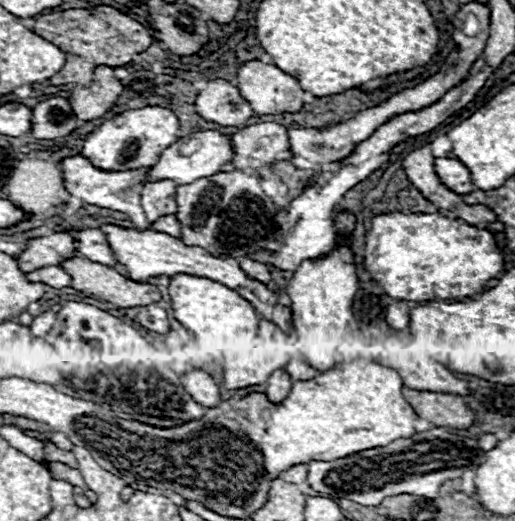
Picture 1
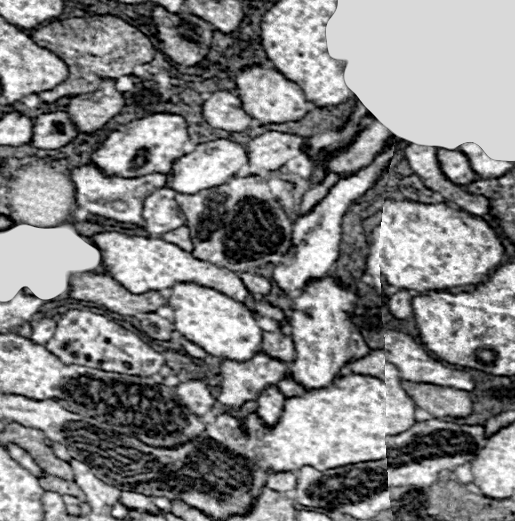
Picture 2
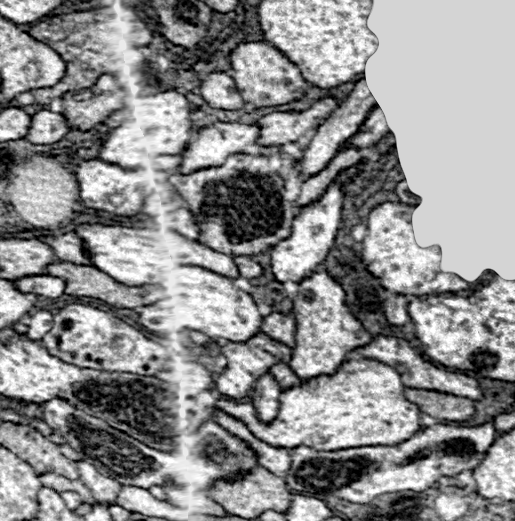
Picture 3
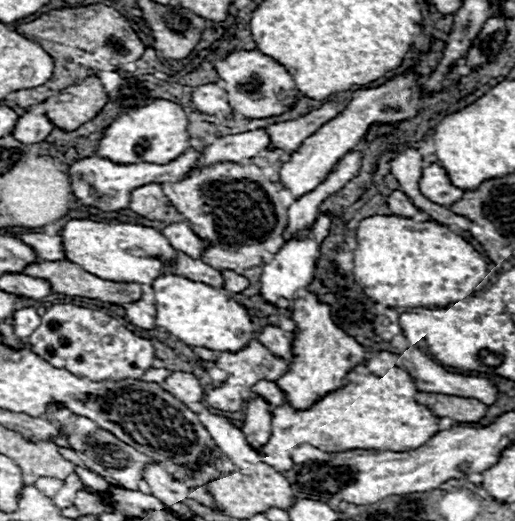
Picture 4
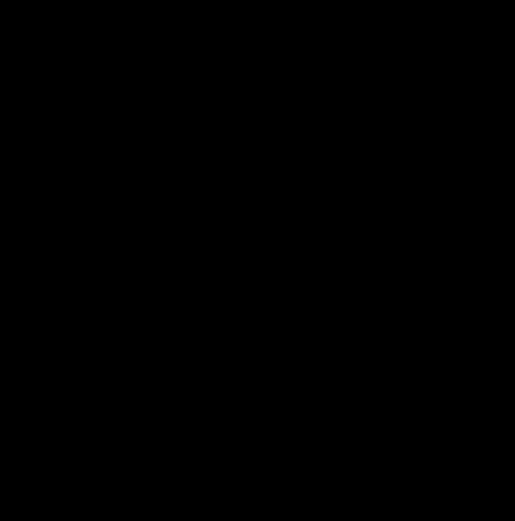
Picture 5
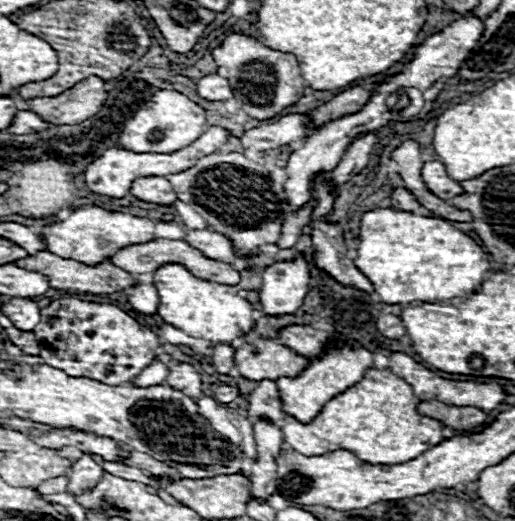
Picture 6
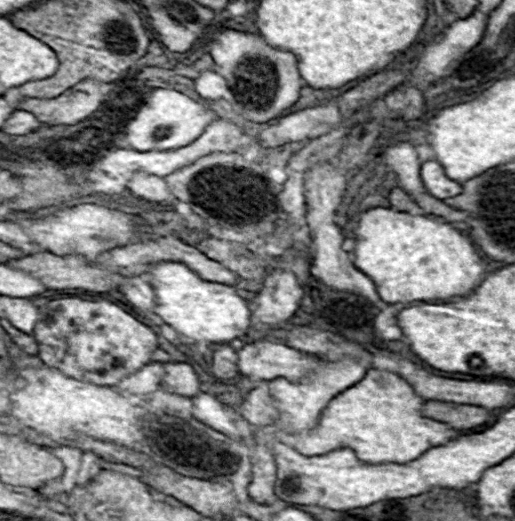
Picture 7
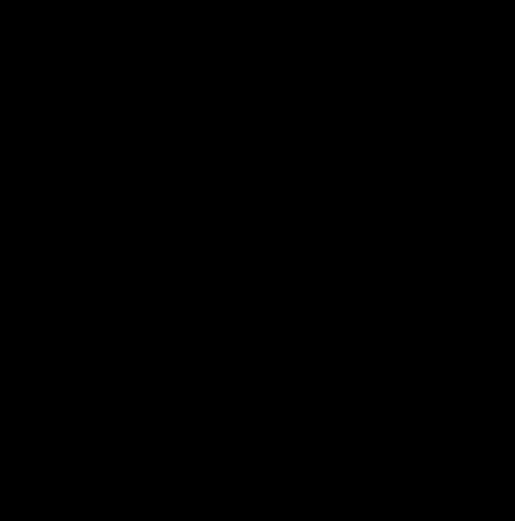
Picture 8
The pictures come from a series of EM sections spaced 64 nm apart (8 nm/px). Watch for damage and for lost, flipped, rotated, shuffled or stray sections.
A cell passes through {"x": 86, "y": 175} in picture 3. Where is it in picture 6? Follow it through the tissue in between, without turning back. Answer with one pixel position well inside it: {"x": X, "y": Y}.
{"x": 112, "y": 174}

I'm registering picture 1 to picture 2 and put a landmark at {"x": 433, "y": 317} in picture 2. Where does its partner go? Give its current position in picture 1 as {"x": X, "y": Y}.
{"x": 428, "y": 330}

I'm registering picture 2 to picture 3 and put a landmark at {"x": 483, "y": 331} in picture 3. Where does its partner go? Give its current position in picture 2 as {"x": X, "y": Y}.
{"x": 484, "y": 327}

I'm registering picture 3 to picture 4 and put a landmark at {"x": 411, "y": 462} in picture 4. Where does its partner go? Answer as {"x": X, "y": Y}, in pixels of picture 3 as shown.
{"x": 402, "y": 461}

